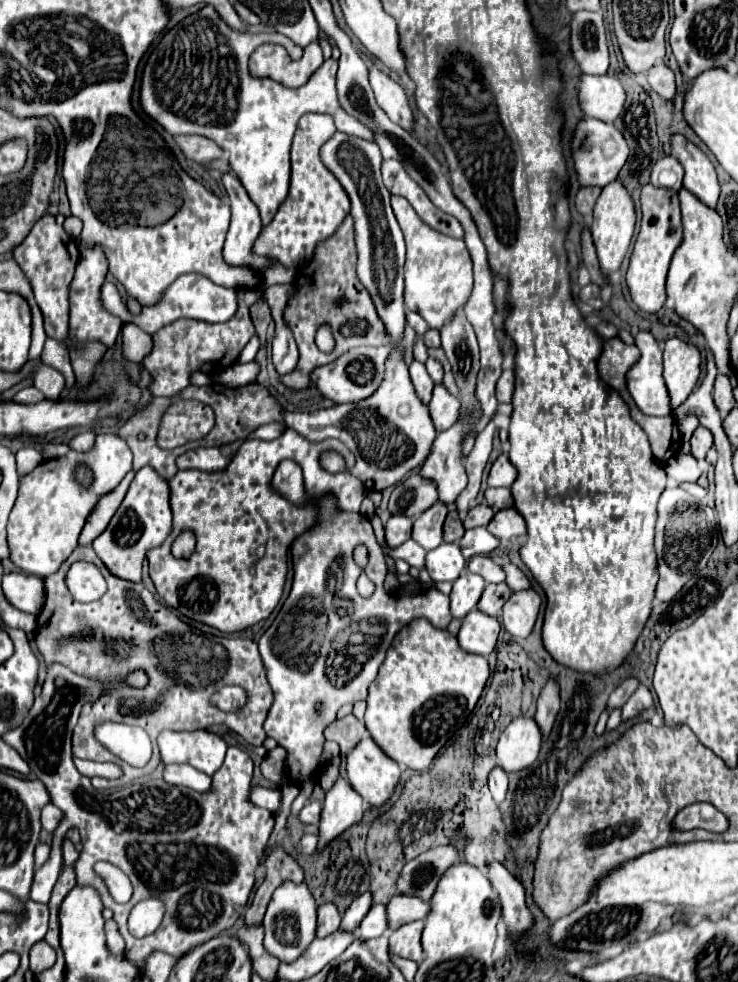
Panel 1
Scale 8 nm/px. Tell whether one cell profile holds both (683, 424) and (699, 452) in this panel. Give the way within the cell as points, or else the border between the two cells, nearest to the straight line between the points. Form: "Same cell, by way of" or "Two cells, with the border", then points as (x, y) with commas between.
Two cells, with the border (690, 441), (692, 438), (692, 434), (694, 434), (694, 432), (696, 431), (696, 428), (698, 428), (698, 426), (701, 425)

